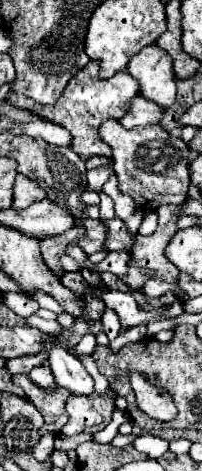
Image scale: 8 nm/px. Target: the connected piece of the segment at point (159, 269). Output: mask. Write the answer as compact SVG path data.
M161 205L159 207L159 225L153 235L149 237L135 237L135 243L131 247L131 259L129 259L129 271L127 275L119 277L129 289L143 293L143 285L147 279L161 279L167 283L179 281L179 269L173 263L167 263L165 247L175 235L175 205Z

